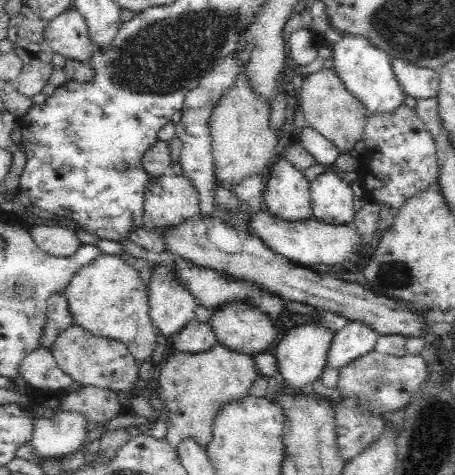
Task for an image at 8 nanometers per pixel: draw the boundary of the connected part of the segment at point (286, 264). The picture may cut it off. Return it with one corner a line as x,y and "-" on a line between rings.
198,214
192,218
188,218
176,230
172,230
172,232
166,234
166,244
168,244
168,250
178,252
186,260
194,260
192,262
194,264
200,262
200,266
204,264
202,267
214,269
220,273
226,273
228,278
254,281
264,290
280,295
283,299
290,299
294,302
302,301
308,304
308,306
313,306
314,309
320,312
326,311
336,316
344,316
347,322
362,323
368,327
372,327
372,331
376,331
376,334
379,334
379,336
389,336
390,334
400,334
404,338
422,338
424,336
424,334
420,334
422,332
420,330
422,328
422,316
412,314
402,304
398,304
398,301
395,299
372,294
372,291
362,288
362,281
345,281
345,279
338,279
329,274
319,272
313,266
305,267
304,265
295,264
290,259
274,253
256,235
250,235
244,231
239,232
235,227
224,222
220,216
204,218
201,214

